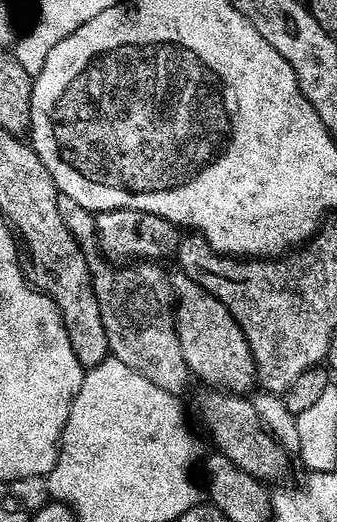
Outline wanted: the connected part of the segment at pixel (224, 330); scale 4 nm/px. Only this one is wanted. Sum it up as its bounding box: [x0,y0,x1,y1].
[170,272,257,394]

